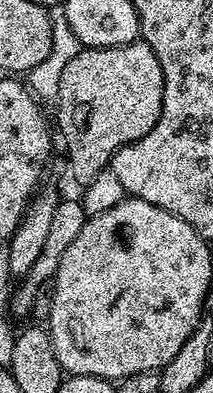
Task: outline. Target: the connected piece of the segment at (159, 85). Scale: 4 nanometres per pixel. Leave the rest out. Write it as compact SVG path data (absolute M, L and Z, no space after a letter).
M136 41L120 47L88 47L80 49L77 57L73 57L73 61L69 61L69 65L65 65L65 70L61 73L61 85L57 96L58 103L59 108L55 111L55 119L59 122L60 133L63 134L63 147L67 150L67 167L71 170L72 177L79 182L79 185L89 184L97 177L99 171L104 170L110 164L111 156L116 155L125 145L145 137L145 133L149 133L149 129L153 129L157 125L163 108L163 70L161 69L161 61L156 57L155 50L146 41Z

